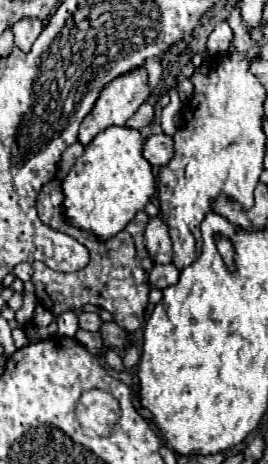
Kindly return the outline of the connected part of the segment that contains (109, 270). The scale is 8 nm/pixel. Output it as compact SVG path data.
M58 179L46 183L40 189L38 201L40 201L38 217L42 219L44 225L74 237L78 243L82 243L90 251L90 263L86 265L86 269L80 269L78 273L58 273L58 271L52 271L50 267L46 267L42 261L32 263L32 267L34 267L32 283L36 285L36 299L40 301L40 305L56 315L56 313L60 313L60 307L94 303L94 305L106 309L108 313L112 313L114 323L118 323L126 333L134 333L144 321L144 313L148 307L148 293L150 293L148 275L154 265L146 247L142 245L142 233L144 233L146 223L150 221L148 215L144 211L140 211L116 237L112 237L110 241L98 241L94 235L64 223L62 189L60 189Z

